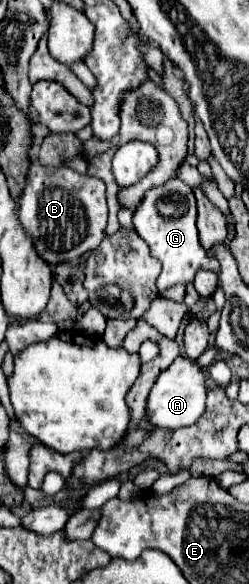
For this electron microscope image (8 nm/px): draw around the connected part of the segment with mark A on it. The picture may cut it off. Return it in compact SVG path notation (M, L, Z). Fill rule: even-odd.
M176 357L172 365L160 373L148 397L148 421L162 429L188 427L206 411L206 373L204 367L190 357Z

